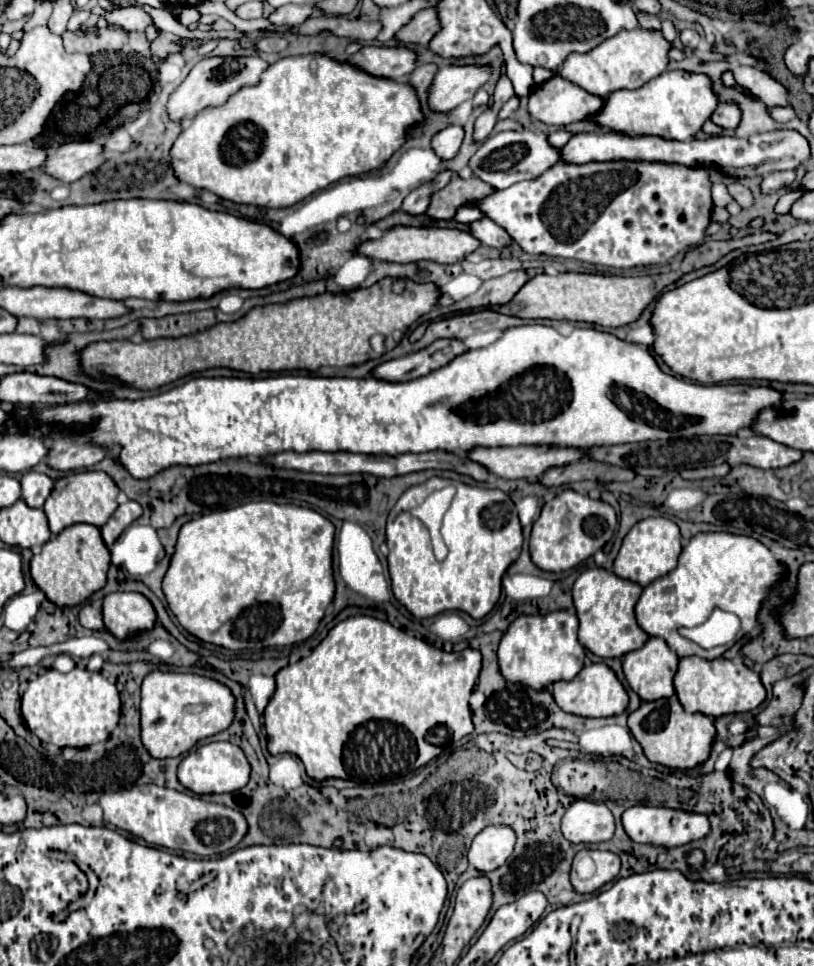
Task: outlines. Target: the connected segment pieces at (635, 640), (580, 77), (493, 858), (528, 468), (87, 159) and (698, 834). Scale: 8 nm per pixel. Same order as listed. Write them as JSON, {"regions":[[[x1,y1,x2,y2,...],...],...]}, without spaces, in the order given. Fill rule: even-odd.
{"regions":[[[588,568,582,572,572,586,574,608,580,620,578,640,598,658,622,658,624,654,644,646,648,634,636,624,634,618,634,606,640,594,642,586,630,580,622,580,604,568]],[[622,30,620,34,604,40,600,46,592,48,584,54,570,54,564,64,560,66,558,74,572,84,580,86,588,94,606,96,616,90,636,90,648,80,660,76,668,66,668,50,672,44,662,36,662,32,650,32,650,30]],[[488,826,474,838,468,850,468,864,480,870,482,874,492,872,508,860,508,856,514,850,514,842,516,834,512,832,512,828]],[[476,446,476,450,468,450,466,456,472,458,474,462,480,462,488,472,494,472,500,478,508,478,508,480,530,478,530,480,534,480,550,466,564,466,570,460,584,458,584,450,552,448,552,446,516,446,516,448,488,448,488,450,484,450,482,446]],[[68,142,50,150,40,170,62,182,76,182,104,162,102,154,100,142]],[[632,806,622,814,622,824,624,824,626,834,634,842,664,846,664,848,684,846,688,842,704,838,710,832,710,822,708,822,708,818,704,814,670,810,670,808,662,808,662,806]]]}

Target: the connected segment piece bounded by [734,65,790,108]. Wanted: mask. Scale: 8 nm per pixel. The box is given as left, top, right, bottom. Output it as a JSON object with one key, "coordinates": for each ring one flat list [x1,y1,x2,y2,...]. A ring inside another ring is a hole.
{"coordinates":[[741,65,734,68,734,78,740,86,744,86,752,94,756,94,768,108,774,108,774,106,784,106,786,108,786,106,790,106,790,102,786,98,786,88,778,80,774,80,768,72]]}

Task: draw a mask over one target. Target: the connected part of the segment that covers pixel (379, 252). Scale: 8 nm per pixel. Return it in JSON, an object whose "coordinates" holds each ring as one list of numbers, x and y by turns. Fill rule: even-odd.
{"coordinates":[[394,226,390,228,382,238,378,240,366,240,358,246,356,254,368,256,374,260,384,262,418,262,418,260,432,260,438,264,454,264,462,260,466,254,474,252,480,246,480,242,464,230,452,230,452,228,406,228,406,226]]}

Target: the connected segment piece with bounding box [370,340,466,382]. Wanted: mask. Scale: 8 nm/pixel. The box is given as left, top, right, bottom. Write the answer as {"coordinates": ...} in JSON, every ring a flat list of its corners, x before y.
{"coordinates":[[436,340,432,346,410,356,378,364,370,374,374,378,384,378,386,382,408,382,446,366,450,360,464,352,466,346,460,340]]}

